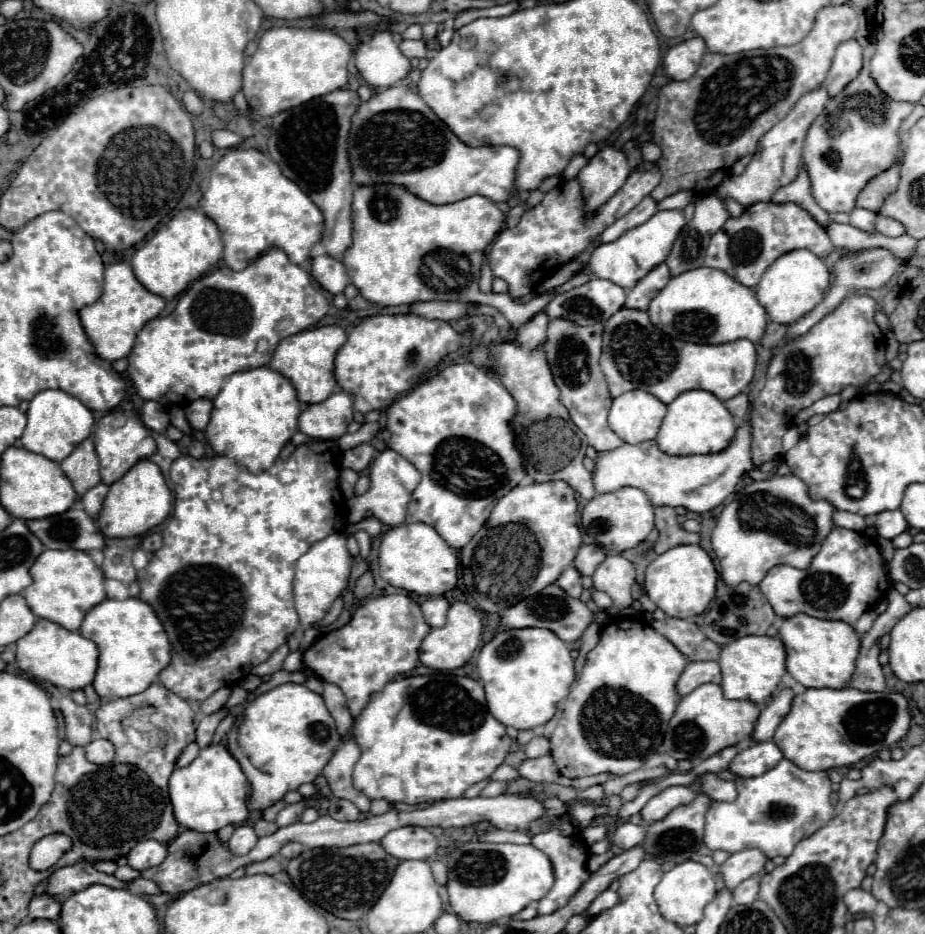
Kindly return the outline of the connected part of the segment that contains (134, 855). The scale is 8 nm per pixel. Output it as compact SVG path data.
M145 839L145 841L139 841L129 853L127 853L127 863L137 869L137 871L143 871L143 869L149 869L149 867L155 867L155 865L161 865L167 857L167 845L155 841L155 839Z

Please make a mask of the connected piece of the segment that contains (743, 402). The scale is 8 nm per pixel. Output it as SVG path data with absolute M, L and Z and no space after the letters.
M739 393L739 395L731 397L731 399L727 399L725 405L727 405L727 409L729 409L735 417L743 417L743 415L747 413L747 409L749 409L749 399L747 399L745 393Z

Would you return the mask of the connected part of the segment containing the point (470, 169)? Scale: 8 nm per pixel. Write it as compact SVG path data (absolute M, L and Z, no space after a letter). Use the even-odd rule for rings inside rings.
M407 85L383 89L367 103L361 103L353 115L349 155L353 181L357 185L399 183L435 205L455 203L471 195L483 195L495 203L505 203L515 189L515 169L519 163L519 151L515 147L465 145ZM403 133L413 133L413 137L407 137L405 143Z

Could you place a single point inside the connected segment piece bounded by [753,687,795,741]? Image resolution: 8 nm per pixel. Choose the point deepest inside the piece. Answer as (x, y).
(778, 707)

